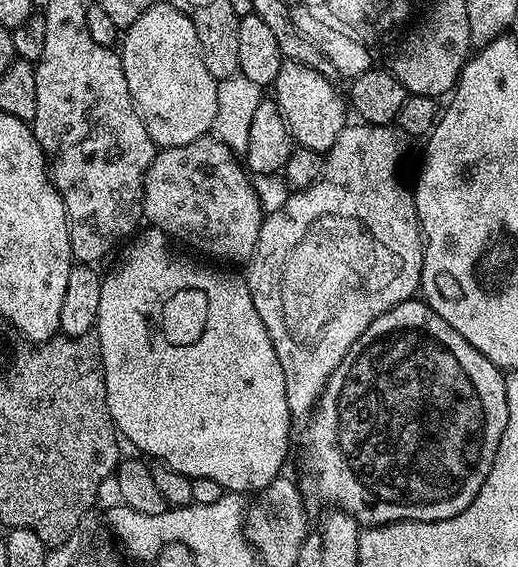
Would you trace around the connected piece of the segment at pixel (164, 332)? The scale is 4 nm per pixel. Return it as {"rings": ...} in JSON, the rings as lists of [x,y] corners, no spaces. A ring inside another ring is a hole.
{"rings":[[[146,227],[143,233],[142,231],[143,229],[129,242],[131,245],[119,255],[114,270],[102,277],[100,287],[96,332],[102,352],[108,411],[114,420],[114,427],[125,440],[127,437],[139,449],[137,450],[139,454],[147,453],[142,455],[147,458],[154,457],[150,459],[172,467],[174,471],[180,471],[180,475],[191,479],[196,477],[216,479],[216,483],[220,483],[223,490],[253,495],[258,490],[268,487],[272,479],[279,477],[283,472],[282,464],[286,461],[286,452],[290,449],[292,418],[284,387],[284,367],[280,367],[280,359],[276,359],[276,347],[272,347],[272,339],[260,319],[260,311],[256,311],[256,303],[252,303],[252,295],[250,288],[246,286],[245,276],[238,274],[237,277],[234,273],[221,273],[220,270],[209,269],[198,261],[177,257],[173,249],[175,246],[163,229]]]}

